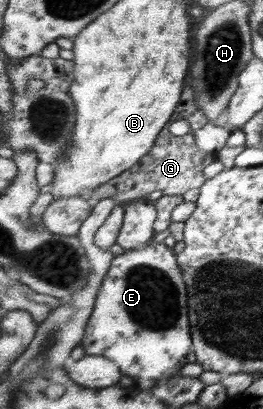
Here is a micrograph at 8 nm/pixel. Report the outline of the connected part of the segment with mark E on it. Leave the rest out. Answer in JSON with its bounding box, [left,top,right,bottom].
[80,238,191,379]

